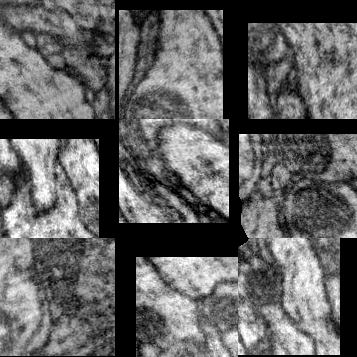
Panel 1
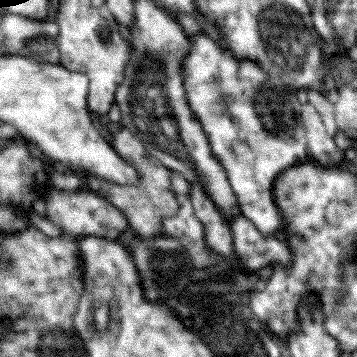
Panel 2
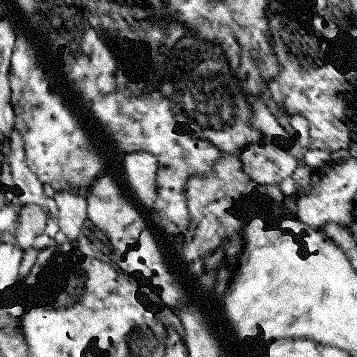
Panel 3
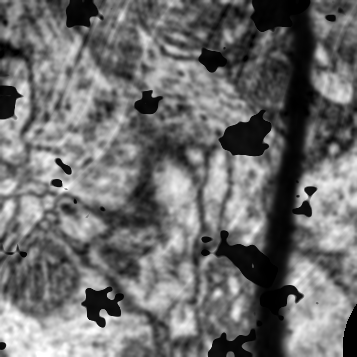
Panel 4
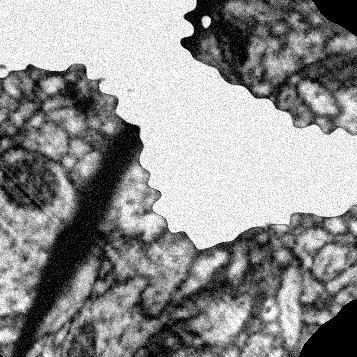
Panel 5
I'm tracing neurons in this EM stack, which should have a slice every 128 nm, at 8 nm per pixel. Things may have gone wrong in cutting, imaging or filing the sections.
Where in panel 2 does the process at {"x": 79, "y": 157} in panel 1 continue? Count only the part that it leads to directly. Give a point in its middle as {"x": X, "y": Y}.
{"x": 86, "y": 43}

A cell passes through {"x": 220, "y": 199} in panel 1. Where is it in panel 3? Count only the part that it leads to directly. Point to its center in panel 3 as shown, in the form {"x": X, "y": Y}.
{"x": 300, "y": 283}

